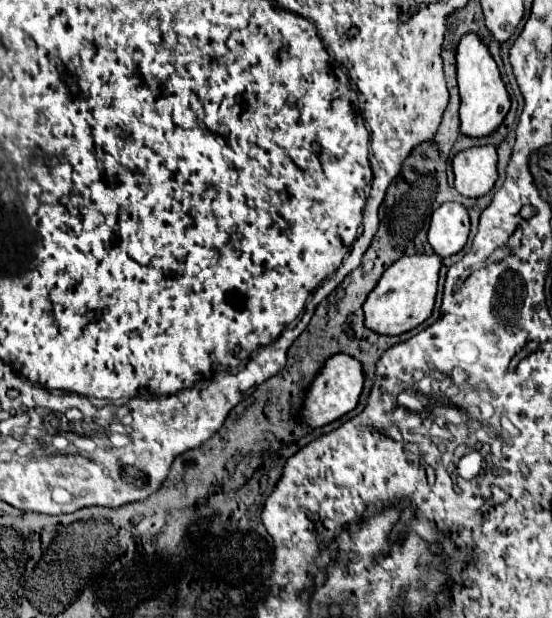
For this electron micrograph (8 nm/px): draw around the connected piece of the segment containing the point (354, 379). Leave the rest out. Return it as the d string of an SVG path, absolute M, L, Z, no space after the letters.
M345 353L333 355L327 359L325 367L321 369L321 375L313 379L313 389L309 389L309 403L305 403L305 425L309 427L323 427L333 423L335 419L343 417L345 413L353 411L359 403L361 391L363 391L365 375L361 363Z

